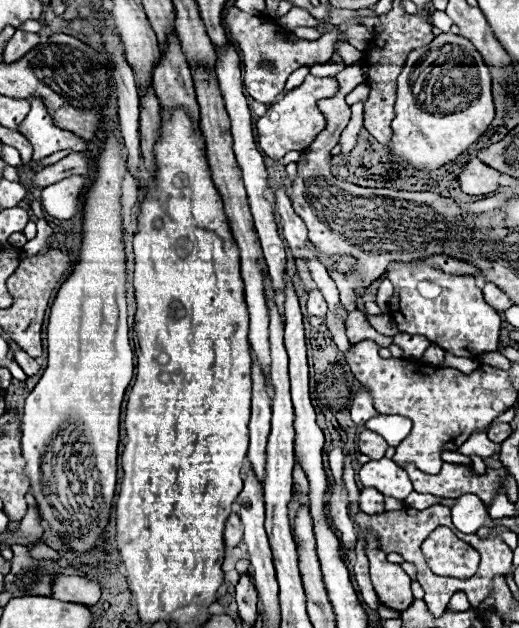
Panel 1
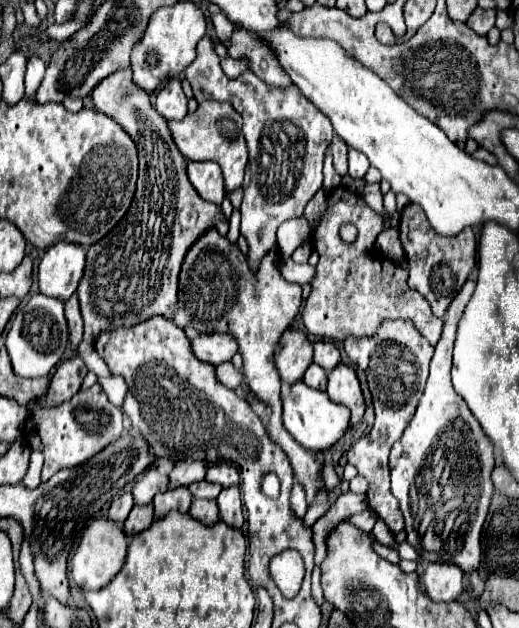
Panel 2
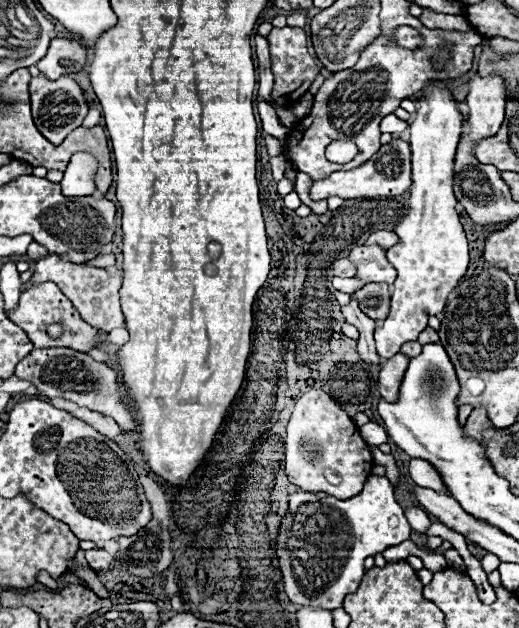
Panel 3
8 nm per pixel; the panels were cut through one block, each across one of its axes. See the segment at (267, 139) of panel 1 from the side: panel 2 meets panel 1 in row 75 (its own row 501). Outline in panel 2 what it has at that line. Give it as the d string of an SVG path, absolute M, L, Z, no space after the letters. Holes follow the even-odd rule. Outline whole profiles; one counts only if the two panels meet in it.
M208 228L186 252L182 270L178 276L178 306L174 314L174 324L180 328L192 328L198 334L230 334L236 338L240 354L244 358L244 378L248 388L272 408L270 424L266 426L268 436L276 440L286 452L294 476L306 488L308 504L312 504L314 494L324 488L320 470L322 466L316 462L314 454L302 448L282 426L282 402L280 402L280 376L274 366L276 344L284 330L296 320L302 308L302 288L296 282L284 280L280 272L280 248L278 244L268 250L258 268L252 270L248 266L248 256L240 252L240 248L228 238L220 236L216 228Z

